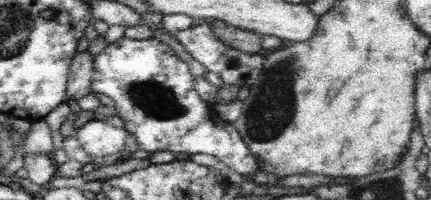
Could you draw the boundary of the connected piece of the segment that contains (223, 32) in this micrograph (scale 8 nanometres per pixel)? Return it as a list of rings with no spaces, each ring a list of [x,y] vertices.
[[[211,20],[209,25],[224,45],[246,54],[263,53],[260,34],[226,25],[224,21]]]

